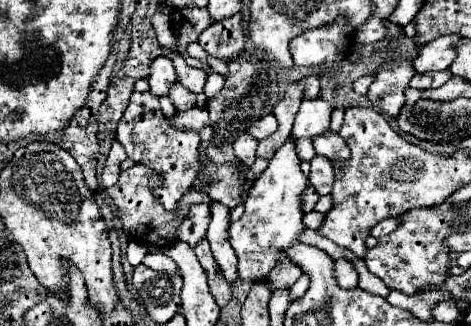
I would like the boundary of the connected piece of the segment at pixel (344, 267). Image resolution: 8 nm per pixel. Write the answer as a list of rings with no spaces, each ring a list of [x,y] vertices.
[[[344,258],[336,260],[336,266],[334,266],[334,278],[338,282],[340,288],[356,288],[356,270],[352,268],[350,262],[346,262]]]

